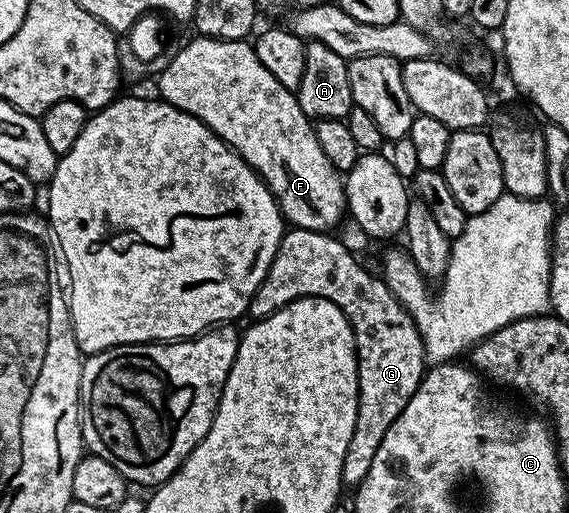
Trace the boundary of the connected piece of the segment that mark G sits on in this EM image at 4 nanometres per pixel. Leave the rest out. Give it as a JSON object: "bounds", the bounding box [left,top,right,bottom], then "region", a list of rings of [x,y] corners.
{"bounds":[247,228,426,487],"region":[[[289,228],[280,238],[280,246],[268,268],[268,274],[262,279],[258,291],[252,296],[248,305],[247,316],[252,319],[269,317],[274,310],[297,301],[300,297],[321,297],[330,299],[344,312],[352,328],[356,340],[356,374],[358,375],[358,415],[354,419],[354,435],[350,435],[350,447],[346,447],[346,459],[342,459],[341,482],[345,486],[355,487],[366,479],[366,471],[374,463],[374,455],[378,455],[378,447],[382,447],[382,439],[386,439],[386,431],[402,415],[402,407],[410,403],[414,391],[418,391],[424,380],[426,362],[424,344],[418,335],[418,327],[414,319],[402,307],[402,303],[388,290],[388,285],[379,276],[367,273],[356,262],[356,257],[339,241],[327,232],[319,229]]]}

